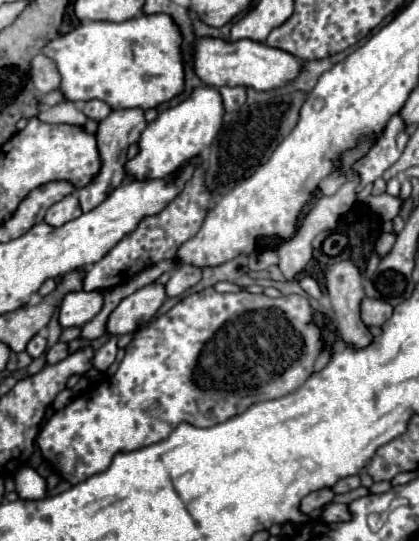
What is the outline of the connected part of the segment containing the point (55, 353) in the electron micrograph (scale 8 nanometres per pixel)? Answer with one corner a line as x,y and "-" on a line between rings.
56,342
50,350
48,350
48,364
56,364
60,360
64,360
68,356
68,344
66,342

